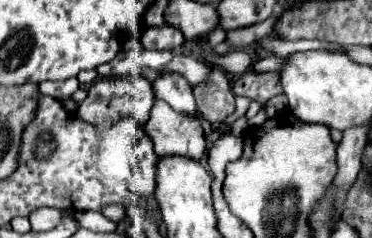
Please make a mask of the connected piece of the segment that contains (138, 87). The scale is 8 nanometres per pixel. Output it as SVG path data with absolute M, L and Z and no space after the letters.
M118 76L118 78L100 78L96 80L90 90L88 98L78 106L76 118L92 124L96 132L102 132L104 128L110 128L114 122L124 120L128 116L134 116L136 124L144 128L144 124L150 118L150 108L154 106L152 98L152 84L146 78L132 78L132 76Z

